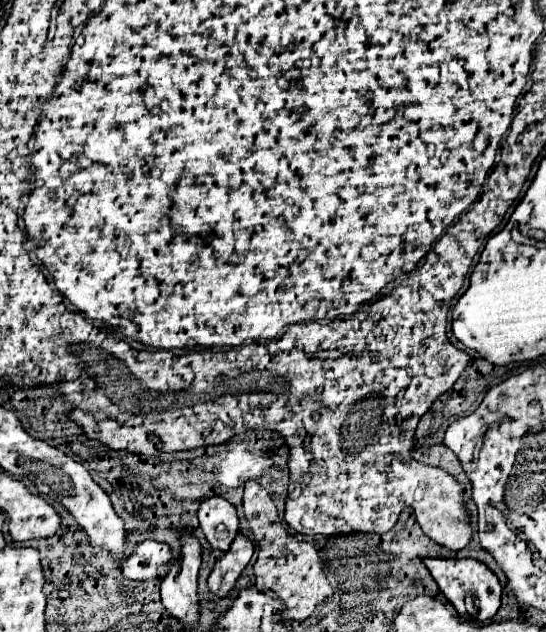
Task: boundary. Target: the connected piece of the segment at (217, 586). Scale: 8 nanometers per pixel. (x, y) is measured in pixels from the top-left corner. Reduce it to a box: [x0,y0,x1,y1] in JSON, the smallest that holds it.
[208,533,254,597]

